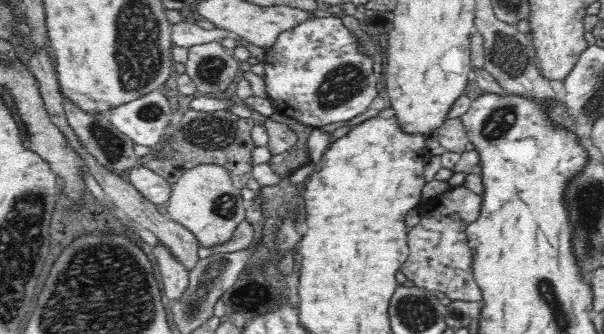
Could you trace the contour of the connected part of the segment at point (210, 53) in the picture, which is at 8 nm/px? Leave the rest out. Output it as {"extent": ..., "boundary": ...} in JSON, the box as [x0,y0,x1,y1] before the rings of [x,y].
{"extent":[185,42,240,95],"boundary":[[[220,42],[198,44],[187,49],[185,73],[194,81],[198,92],[204,95],[226,92],[240,69],[240,62],[233,57],[232,51],[222,47]]]}

